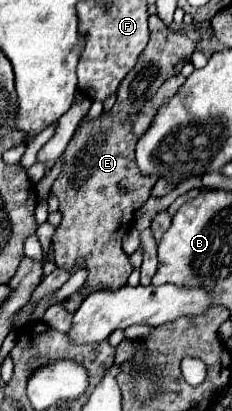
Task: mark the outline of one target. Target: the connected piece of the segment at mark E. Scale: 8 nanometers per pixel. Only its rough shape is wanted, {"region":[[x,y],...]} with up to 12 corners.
{"region":[[150,16],[116,104],[86,118],[52,184],[52,248],[82,290],[122,288],[122,250],[158,178],[136,170],[132,118],[194,42]]}

